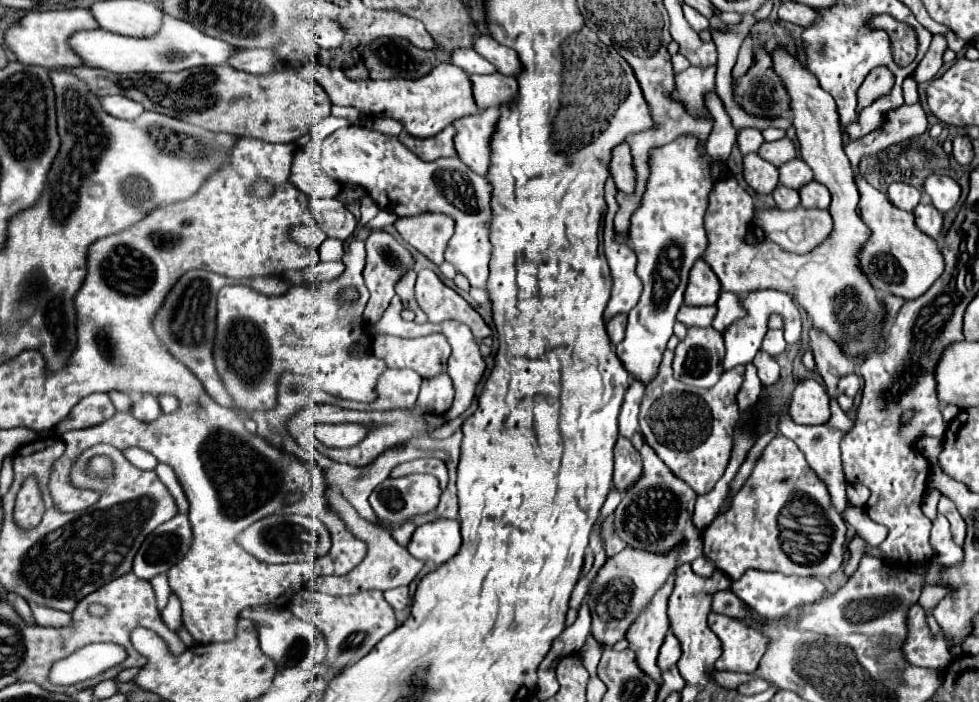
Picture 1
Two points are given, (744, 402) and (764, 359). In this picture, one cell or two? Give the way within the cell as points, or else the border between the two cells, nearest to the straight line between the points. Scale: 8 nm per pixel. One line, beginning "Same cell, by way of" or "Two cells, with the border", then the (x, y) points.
Two cells, with the border (752, 362), (755, 365), (755, 368), (757, 369), (759, 380), (763, 383), (765, 390)

